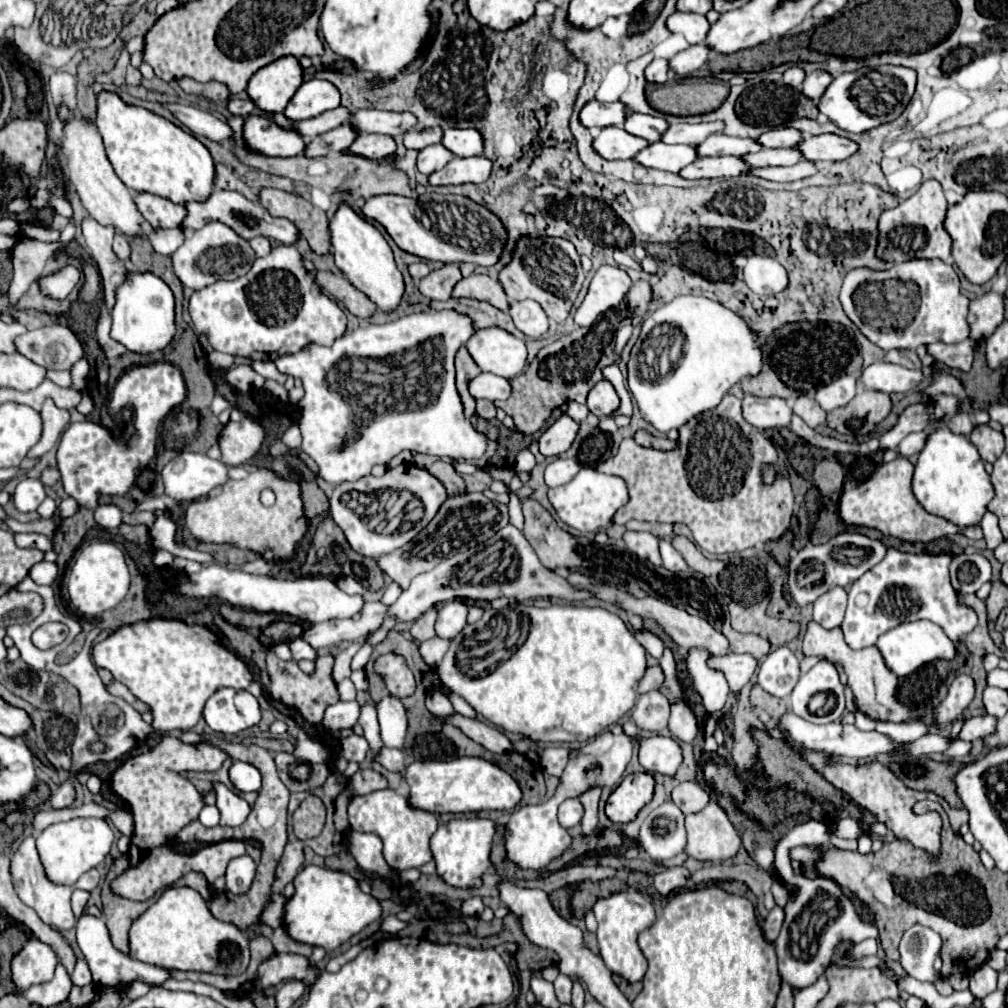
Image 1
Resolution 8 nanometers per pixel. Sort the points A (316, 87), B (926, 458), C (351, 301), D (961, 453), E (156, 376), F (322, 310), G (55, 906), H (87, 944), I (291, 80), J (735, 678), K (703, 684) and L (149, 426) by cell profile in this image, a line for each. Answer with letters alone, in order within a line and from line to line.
A
B D
C
E L
F
G
H
I
J
K

